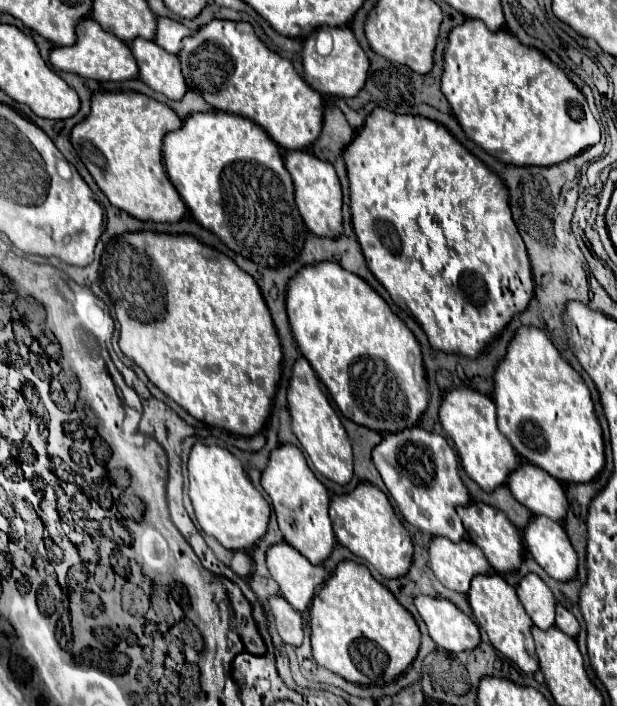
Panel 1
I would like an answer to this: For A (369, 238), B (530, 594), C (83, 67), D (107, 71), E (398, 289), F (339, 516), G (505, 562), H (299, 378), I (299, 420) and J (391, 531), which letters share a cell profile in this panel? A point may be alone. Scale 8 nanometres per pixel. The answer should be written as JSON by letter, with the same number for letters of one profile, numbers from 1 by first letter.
{"A":1,"B":2,"C":3,"D":3,"E":1,"F":4,"G":5,"H":6,"I":6,"J":4}

